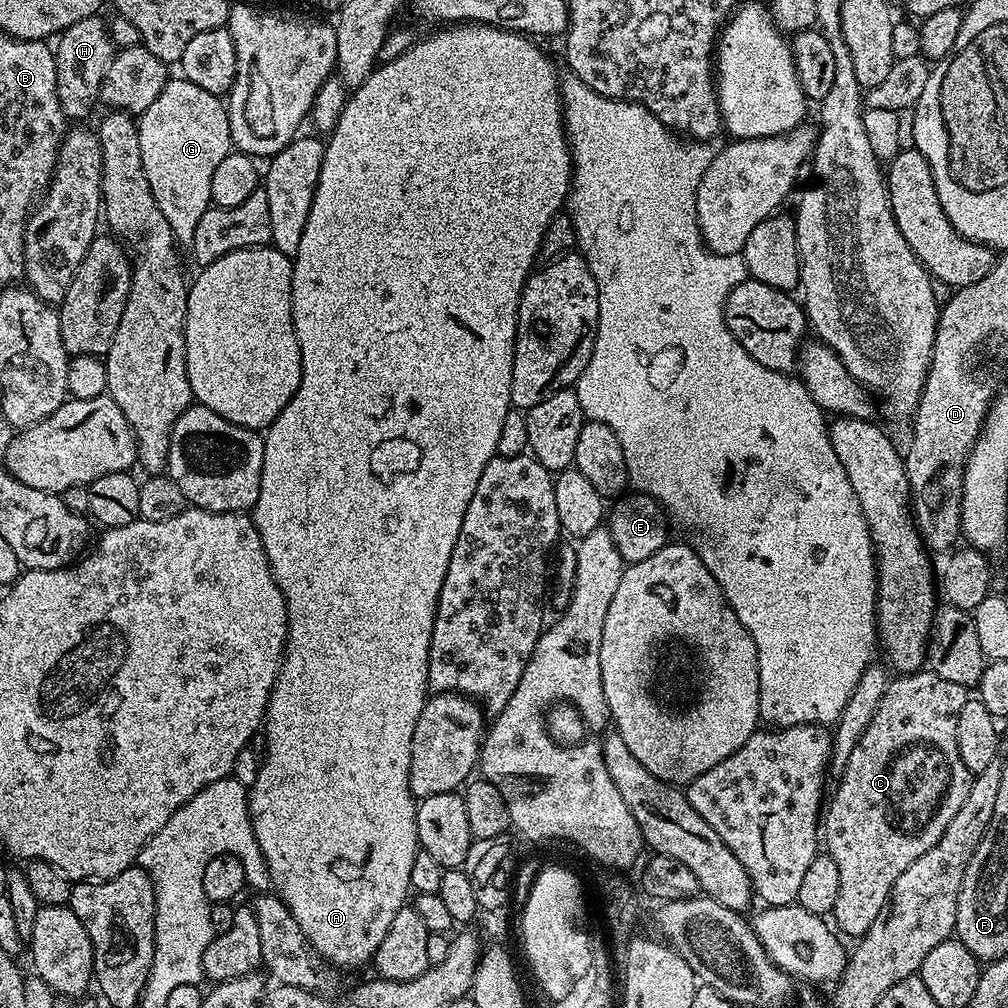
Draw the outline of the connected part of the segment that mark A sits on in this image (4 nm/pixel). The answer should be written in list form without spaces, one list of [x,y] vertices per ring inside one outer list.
[[[460,22],[460,23],[457,23],[457,24],[456,24],[456,25],[455,25],[455,26],[444,26],[444,27],[441,27],[441,28],[444,28],[444,29],[442,29],[442,30],[441,30],[441,32],[436,32],[436,33],[434,33],[434,34],[433,34],[433,36],[428,36],[428,37],[426,37],[426,38],[425,38],[425,40],[420,40],[420,39],[417,39],[417,40],[416,40],[416,41],[415,41],[415,43],[413,43],[413,45],[412,45],[412,47],[411,47],[411,48],[408,48],[408,49],[407,49],[407,50],[405,50],[405,51],[404,51],[404,52],[403,52],[403,53],[402,53],[402,54],[398,54],[398,55],[397,55],[397,56],[395,56],[395,58],[393,58],[393,60],[385,60],[385,61],[383,61],[383,63],[381,63],[381,64],[380,64],[380,65],[379,65],[379,66],[377,66],[377,67],[375,67],[375,68],[373,68],[373,70],[372,70],[372,72],[371,72],[371,74],[370,74],[370,75],[369,75],[369,76],[368,76],[368,77],[367,77],[367,78],[366,78],[366,82],[362,82],[362,83],[361,83],[361,84],[360,84],[360,85],[359,85],[359,86],[358,86],[358,87],[357,87],[357,88],[356,88],[356,89],[355,89],[355,90],[354,90],[354,91],[353,91],[353,92],[352,92],[352,93],[351,93],[351,95],[349,95],[349,96],[348,96],[348,97],[347,97],[347,100],[346,100],[346,102],[345,102],[345,106],[344,106],[344,109],[343,109],[343,110],[342,110],[342,112],[341,112],[341,114],[340,114],[340,116],[339,116],[339,117],[338,117],[338,119],[337,119],[337,122],[336,122],[336,125],[335,125],[335,126],[334,126],[334,128],[333,128],[333,130],[332,130],[332,132],[331,132],[331,133],[330,133],[330,135],[329,135],[329,136],[328,136],[328,137],[327,137],[327,140],[326,140],[326,143],[325,143],[325,146],[324,146],[324,157],[323,157],[323,158],[322,158],[322,170],[321,170],[321,171],[320,171],[320,177],[319,177],[319,178],[318,178],[318,186],[317,186],[317,187],[316,187],[316,189],[315,189],[315,190],[314,190],[314,202],[313,202],[313,203],[312,203],[312,209],[311,209],[311,210],[310,210],[310,214],[309,214],[309,215],[308,215],[308,217],[307,217],[307,218],[306,218],[306,230],[302,230],[302,242],[301,242],[301,243],[300,243],[300,245],[299,245],[299,246],[298,246],[298,250],[297,250],[297,251],[296,251],[296,255],[295,255],[295,257],[294,257],[294,259],[293,259],[293,260],[292,260],[292,321],[293,321],[293,322],[294,322],[294,330],[295,330],[295,331],[296,331],[296,337],[297,337],[297,338],[298,338],[298,342],[299,342],[299,343],[300,343],[300,353],[301,353],[301,354],[302,354],[302,378],[301,378],[301,379],[300,379],[300,385],[299,385],[299,386],[298,386],[298,390],[297,390],[297,391],[296,391],[296,393],[295,393],[295,394],[294,394],[294,398],[290,398],[290,402],[289,402],[289,403],[288,403],[288,404],[287,404],[287,405],[286,405],[286,406],[285,406],[285,407],[284,407],[284,409],[283,409],[283,410],[282,410],[282,414],[278,414],[278,418],[274,418],[274,422],[273,422],[273,423],[272,423],[272,424],[270,424],[270,425],[268,425],[268,427],[267,427],[267,429],[266,429],[266,431],[265,431],[265,432],[264,432],[264,433],[263,433],[263,437],[264,437],[264,457],[263,457],[263,458],[262,458],[262,486],[261,486],[261,487],[260,487],[260,493],[259,493],[259,494],[258,494],[258,502],[257,502],[257,503],[256,503],[256,506],[255,506],[255,508],[253,508],[253,509],[251,509],[251,512],[250,512],[250,515],[251,515],[251,517],[252,517],[252,519],[253,519],[253,520],[255,520],[255,521],[256,521],[256,529],[257,529],[257,530],[258,530],[258,534],[259,534],[259,535],[260,535],[260,537],[261,537],[261,538],[262,538],[262,546],[263,546],[263,547],[264,547],[264,553],[265,553],[265,554],[266,554],[266,558],[267,558],[267,559],[268,559],[268,565],[269,565],[269,566],[270,566],[270,570],[271,570],[271,571],[272,571],[272,577],[273,577],[273,578],[274,578],[274,582],[275,582],[275,583],[276,583],[276,585],[277,585],[277,586],[279,586],[279,588],[280,588],[280,589],[281,589],[281,590],[282,590],[282,594],[283,594],[283,595],[284,595],[284,601],[285,601],[285,602],[286,602],[286,610],[287,610],[287,611],[288,611],[288,642],[287,642],[287,644],[285,644],[285,646],[284,646],[284,660],[283,660],[283,662],[281,662],[281,663],[280,663],[280,672],[279,672],[279,674],[278,674],[278,675],[277,675],[277,676],[276,676],[276,681],[275,681],[275,682],[274,682],[274,686],[273,686],[273,687],[272,687],[272,693],[271,693],[271,694],[270,694],[270,698],[269,698],[269,699],[268,699],[268,708],[267,708],[267,710],[266,710],[266,711],[264,711],[264,722],[263,722],[263,725],[262,725],[262,736],[265,736],[265,738],[266,738],[266,739],[268,739],[268,745],[266,745],[266,746],[265,746],[265,748],[264,748],[264,761],[262,761],[262,762],[261,762],[261,764],[260,764],[260,769],[258,769],[258,770],[257,770],[257,772],[256,772],[256,777],[254,777],[254,778],[253,778],[253,780],[252,780],[252,784],[251,784],[251,780],[250,780],[250,787],[249,787],[249,788],[248,788],[248,816],[249,816],[249,818],[251,818],[251,820],[252,820],[252,825],[253,825],[253,826],[254,826],[254,836],[255,836],[255,837],[256,837],[256,838],[258,838],[258,846],[259,846],[259,847],[260,847],[260,849],[261,849],[261,850],[262,850],[262,856],[263,856],[263,857],[264,857],[264,858],[266,858],[266,866],[267,866],[267,867],[268,867],[268,869],[269,869],[269,870],[270,870],[270,878],[271,878],[271,879],[272,879],[272,888],[273,888],[273,889],[274,889],[274,892],[275,892],[275,895],[277,895],[277,896],[279,896],[279,898],[280,898],[280,901],[282,901],[282,903],[284,903],[284,904],[285,904],[285,906],[287,906],[287,908],[288,908],[288,909],[289,909],[289,910],[290,910],[290,914],[294,914],[294,922],[298,922],[298,926],[299,926],[299,927],[300,927],[300,929],[301,929],[301,930],[302,930],[302,934],[306,934],[306,938],[307,938],[307,939],[308,939],[308,940],[309,940],[309,942],[311,942],[311,944],[312,944],[312,949],[314,949],[314,951],[315,951],[315,952],[316,952],[316,953],[317,953],[317,954],[318,954],[318,955],[319,955],[319,956],[320,956],[320,958],[321,958],[321,960],[323,960],[323,961],[325,961],[325,962],[327,962],[327,963],[329,963],[329,964],[331,964],[331,965],[333,965],[333,966],[335,966],[335,967],[336,967],[336,968],[337,968],[337,969],[340,969],[340,968],[356,968],[356,967],[358,967],[358,966],[359,966],[359,964],[364,964],[364,963],[366,963],[366,962],[367,962],[367,960],[368,960],[368,963],[369,963],[369,961],[371,961],[371,960],[372,960],[372,959],[373,959],[373,957],[375,957],[375,955],[376,955],[376,951],[377,951],[377,950],[378,950],[378,946],[382,946],[382,938],[386,938],[386,934],[387,934],[387,933],[388,933],[388,927],[389,927],[389,926],[390,926],[390,922],[394,922],[394,914],[395,914],[395,913],[396,913],[396,912],[397,912],[397,911],[398,911],[398,910],[402,910],[402,909],[403,909],[403,908],[404,908],[404,907],[405,907],[405,906],[406,906],[406,901],[407,901],[407,900],[404,900],[404,899],[406,899],[406,898],[407,898],[407,896],[410,896],[410,889],[411,889],[411,887],[412,887],[412,883],[411,883],[411,882],[410,882],[410,866],[414,866],[414,858],[415,858],[415,857],[416,857],[416,854],[417,854],[417,851],[418,851],[418,845],[417,845],[417,842],[416,842],[416,805],[417,805],[417,803],[418,803],[418,801],[417,801],[417,799],[416,799],[416,797],[415,797],[415,796],[413,796],[413,794],[412,794],[412,791],[411,791],[411,790],[410,790],[410,754],[411,754],[411,753],[412,753],[412,739],[413,739],[413,738],[414,738],[414,726],[418,726],[418,714],[422,714],[422,706],[423,706],[423,705],[424,705],[424,701],[425,701],[425,700],[427,700],[427,699],[428,699],[428,697],[429,697],[429,695],[430,695],[430,689],[429,689],[429,686],[428,686],[428,651],[429,651],[429,650],[430,650],[430,646],[431,646],[431,645],[432,645],[432,631],[433,631],[433,630],[434,630],[434,618],[435,618],[435,617],[436,617],[436,607],[437,607],[437,606],[438,606],[438,598],[439,598],[439,597],[440,597],[440,591],[441,591],[441,590],[442,590],[442,582],[443,582],[443,581],[444,581],[444,579],[445,579],[445,578],[446,578],[446,570],[447,570],[447,569],[448,569],[448,567],[449,567],[449,566],[450,566],[450,554],[454,554],[454,542],[458,542],[458,530],[462,530],[462,518],[466,518],[466,506],[470,506],[470,498],[474,498],[474,490],[478,490],[478,478],[482,478],[482,470],[486,470],[486,466],[487,466],[487,465],[488,465],[488,464],[489,464],[489,463],[490,463],[490,462],[491,462],[491,461],[492,461],[492,457],[493,457],[493,456],[495,456],[495,455],[496,455],[496,447],[497,447],[497,446],[498,446],[498,433],[499,433],[499,432],[500,432],[500,431],[502,431],[502,422],[503,422],[503,420],[504,420],[504,419],[505,419],[505,418],[506,418],[506,414],[507,414],[507,413],[508,413],[508,409],[509,409],[509,408],[511,408],[511,407],[512,407],[512,399],[511,399],[511,398],[510,398],[510,386],[511,386],[511,385],[512,385],[512,371],[513,371],[513,370],[514,370],[514,354],[515,354],[515,353],[516,353],[516,315],[517,315],[517,314],[518,314],[518,306],[519,306],[519,305],[520,305],[520,295],[521,295],[521,294],[522,294],[522,290],[523,290],[523,289],[524,289],[524,284],[525,284],[525,283],[526,283],[526,282],[527,282],[527,280],[528,280],[528,277],[529,277],[529,276],[531,276],[531,275],[532,275],[532,273],[533,273],[533,271],[534,271],[534,269],[535,269],[535,268],[536,268],[536,267],[537,267],[537,264],[538,264],[538,261],[536,261],[536,256],[537,256],[537,257],[539,257],[539,256],[540,256],[540,255],[541,255],[541,251],[540,251],[540,244],[541,244],[541,243],[542,243],[542,241],[543,241],[543,240],[544,240],[544,235],[545,235],[545,234],[546,234],[546,230],[547,230],[547,229],[548,229],[548,223],[550,223],[550,221],[552,221],[552,220],[553,220],[553,219],[554,219],[554,218],[555,218],[555,216],[556,216],[556,215],[558,215],[558,213],[559,213],[559,212],[560,212],[560,211],[561,211],[561,209],[563,209],[563,208],[564,208],[564,207],[565,207],[565,204],[566,204],[566,201],[567,201],[567,198],[568,198],[568,194],[569,194],[569,191],[570,191],[570,189],[571,189],[571,186],[572,186],[572,150],[571,150],[571,148],[569,148],[569,147],[568,147],[568,133],[567,133],[567,132],[565,132],[565,130],[564,130],[564,105],[563,105],[563,103],[562,103],[562,97],[561,97],[561,94],[560,94],[560,80],[559,80],[559,79],[558,79],[558,75],[557,75],[557,76],[556,76],[556,68],[555,68],[555,66],[554,66],[554,65],[552,65],[552,60],[551,60],[551,58],[550,58],[550,57],[548,57],[548,56],[547,56],[547,54],[546,54],[546,53],[544,53],[544,52],[543,52],[543,50],[542,50],[542,49],[540,49],[540,48],[539,48],[539,46],[538,46],[538,45],[536,45],[536,44],[539,44],[539,43],[537,43],[537,41],[536,41],[536,40],[535,40],[535,39],[532,39],[532,38],[529,38],[529,37],[528,37],[528,36],[527,36],[527,35],[524,35],[524,34],[521,34],[521,33],[519,33],[519,32],[510,32],[510,31],[508,31],[508,29],[506,29],[506,28],[502,28],[502,27],[499,27],[499,26],[493,26],[493,25],[491,25],[491,24],[482,24],[482,23],[479,23],[479,22]]]

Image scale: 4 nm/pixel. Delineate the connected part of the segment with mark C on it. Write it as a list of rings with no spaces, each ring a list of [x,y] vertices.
[[[917,670],[897,675],[889,683],[886,694],[882,694],[882,702],[878,702],[878,710],[874,710],[874,718],[870,718],[870,726],[866,726],[858,746],[854,746],[854,751],[839,775],[841,776],[840,786],[833,798],[831,795],[827,801],[826,811],[822,816],[822,844],[823,847],[824,844],[828,847],[825,848],[827,855],[832,856],[838,865],[838,902],[834,902],[830,916],[832,920],[836,919],[835,927],[845,937],[859,938],[866,935],[870,926],[874,926],[874,918],[878,918],[882,906],[888,901],[888,893],[892,891],[898,874],[902,874],[902,870],[906,870],[906,866],[910,866],[914,858],[922,858],[926,850],[934,847],[938,838],[942,838],[946,826],[950,826],[950,818],[954,818],[962,802],[966,802],[966,794],[970,794],[974,774],[966,770],[966,762],[962,762],[962,754],[958,754],[958,710],[962,710],[962,706],[968,699],[970,699],[969,693],[962,686],[958,686],[958,682],[946,682],[946,678],[938,678],[938,674],[933,672]]]

